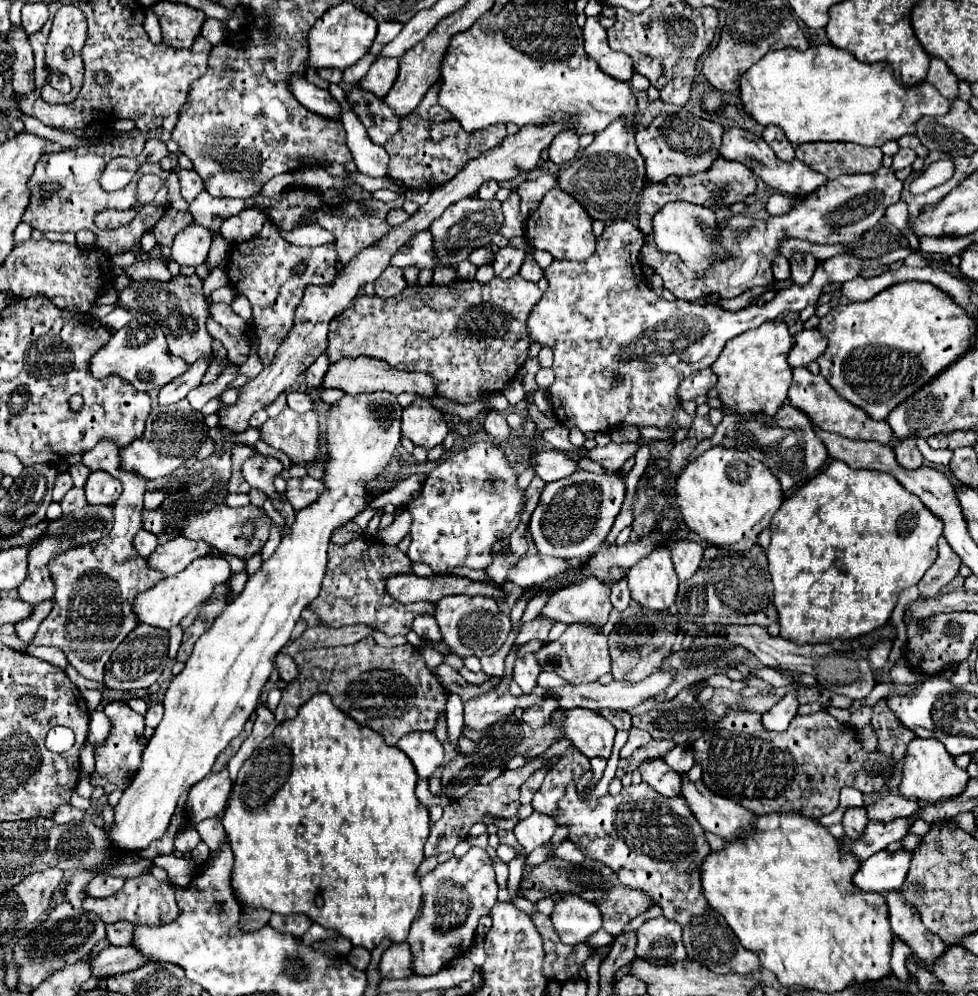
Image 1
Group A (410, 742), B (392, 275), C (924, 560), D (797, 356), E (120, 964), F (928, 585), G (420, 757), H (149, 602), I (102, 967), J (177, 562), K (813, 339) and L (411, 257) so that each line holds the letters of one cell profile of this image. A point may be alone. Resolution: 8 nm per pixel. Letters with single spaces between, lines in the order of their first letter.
A G
B
C
D K
E I
F
H
J
L

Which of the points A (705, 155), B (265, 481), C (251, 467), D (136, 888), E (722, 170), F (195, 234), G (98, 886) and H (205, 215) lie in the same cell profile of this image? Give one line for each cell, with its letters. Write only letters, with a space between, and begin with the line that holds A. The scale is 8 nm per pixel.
A
B C
D
E
F
G
H

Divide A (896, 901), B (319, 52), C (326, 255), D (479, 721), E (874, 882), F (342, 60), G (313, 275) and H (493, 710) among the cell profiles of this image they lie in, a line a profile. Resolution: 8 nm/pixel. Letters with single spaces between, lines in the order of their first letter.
A
B F
C G
D H
E

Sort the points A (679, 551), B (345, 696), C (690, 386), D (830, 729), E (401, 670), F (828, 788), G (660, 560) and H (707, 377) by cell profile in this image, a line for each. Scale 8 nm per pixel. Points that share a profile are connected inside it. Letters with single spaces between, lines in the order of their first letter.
A
B E
C H
D F
G

